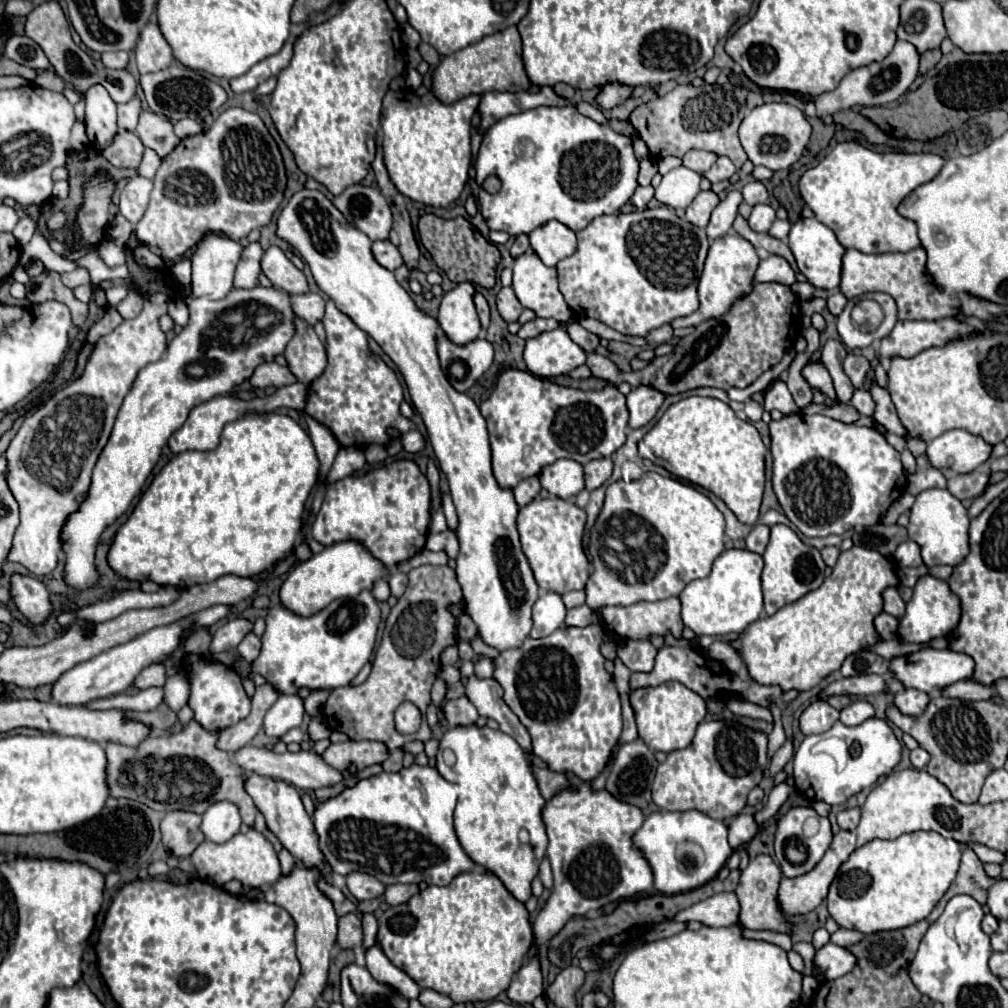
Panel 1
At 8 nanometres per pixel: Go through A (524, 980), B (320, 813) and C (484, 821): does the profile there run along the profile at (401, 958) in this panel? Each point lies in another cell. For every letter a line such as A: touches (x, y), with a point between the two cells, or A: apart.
A: touches (514, 974)
B: touches (452, 878)
C: touches (502, 883)

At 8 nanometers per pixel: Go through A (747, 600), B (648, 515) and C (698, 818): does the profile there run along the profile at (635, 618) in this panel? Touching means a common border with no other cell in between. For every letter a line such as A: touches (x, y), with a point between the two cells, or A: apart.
A: touches (680, 611)
B: touches (637, 603)
C: apart

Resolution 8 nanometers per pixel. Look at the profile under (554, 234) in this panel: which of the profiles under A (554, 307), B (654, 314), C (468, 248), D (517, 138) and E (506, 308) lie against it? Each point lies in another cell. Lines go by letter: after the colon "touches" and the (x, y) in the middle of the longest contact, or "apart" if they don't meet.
A: touches (540, 258)
B: touches (571, 253)
C: apart
D: touches (558, 221)
E: apart

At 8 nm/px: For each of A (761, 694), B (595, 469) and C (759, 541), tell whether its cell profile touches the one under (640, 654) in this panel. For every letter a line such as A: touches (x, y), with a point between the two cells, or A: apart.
A: touches (652, 666)
B: apart
C: apart

